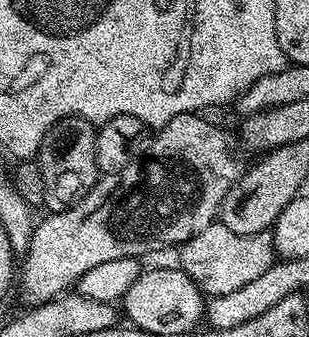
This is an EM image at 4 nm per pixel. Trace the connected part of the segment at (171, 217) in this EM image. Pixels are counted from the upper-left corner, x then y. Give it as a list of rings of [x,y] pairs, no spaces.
[[[200,113],[174,117],[165,127],[159,128],[142,153],[118,169],[118,173],[97,179],[82,201],[65,211],[48,213],[41,223],[39,220],[33,226],[30,245],[23,256],[24,269],[18,273],[20,295],[28,307],[49,303],[71,292],[79,284],[82,273],[106,261],[118,261],[118,257],[135,259],[145,257],[151,251],[160,251],[163,247],[175,248],[217,222],[222,201],[240,179],[242,166],[232,148],[231,137],[218,124],[204,118],[208,117]]]

